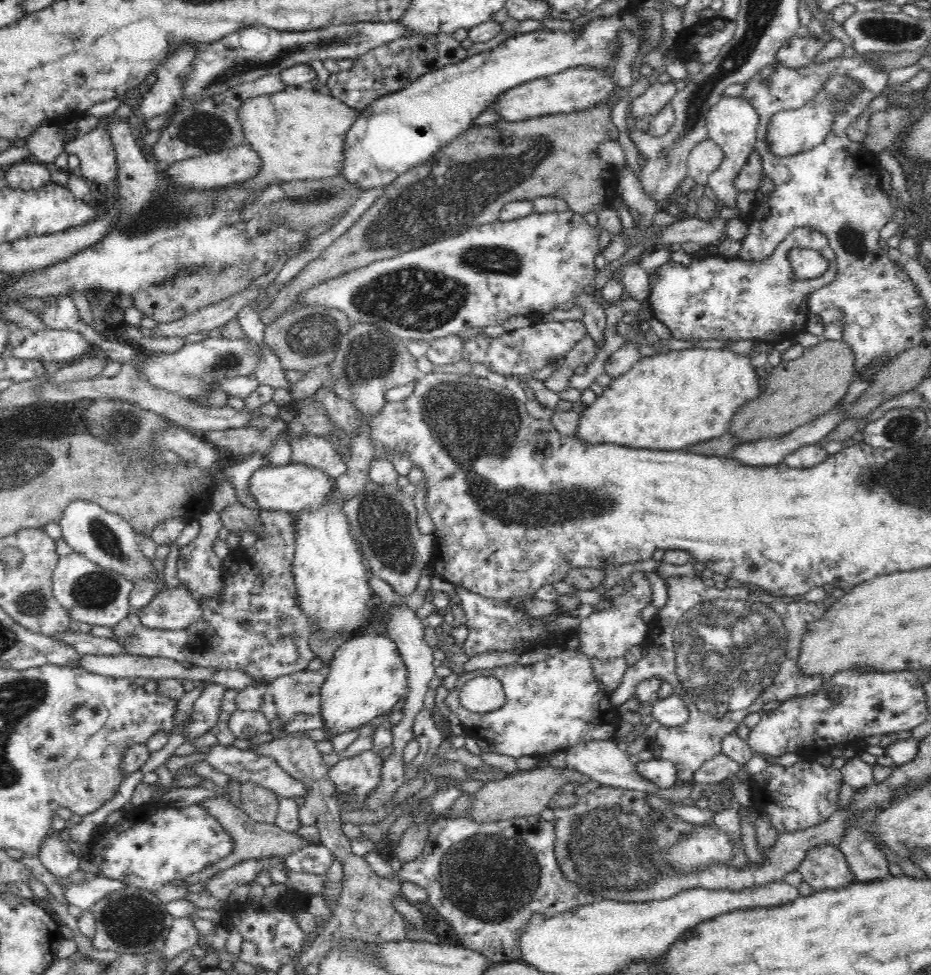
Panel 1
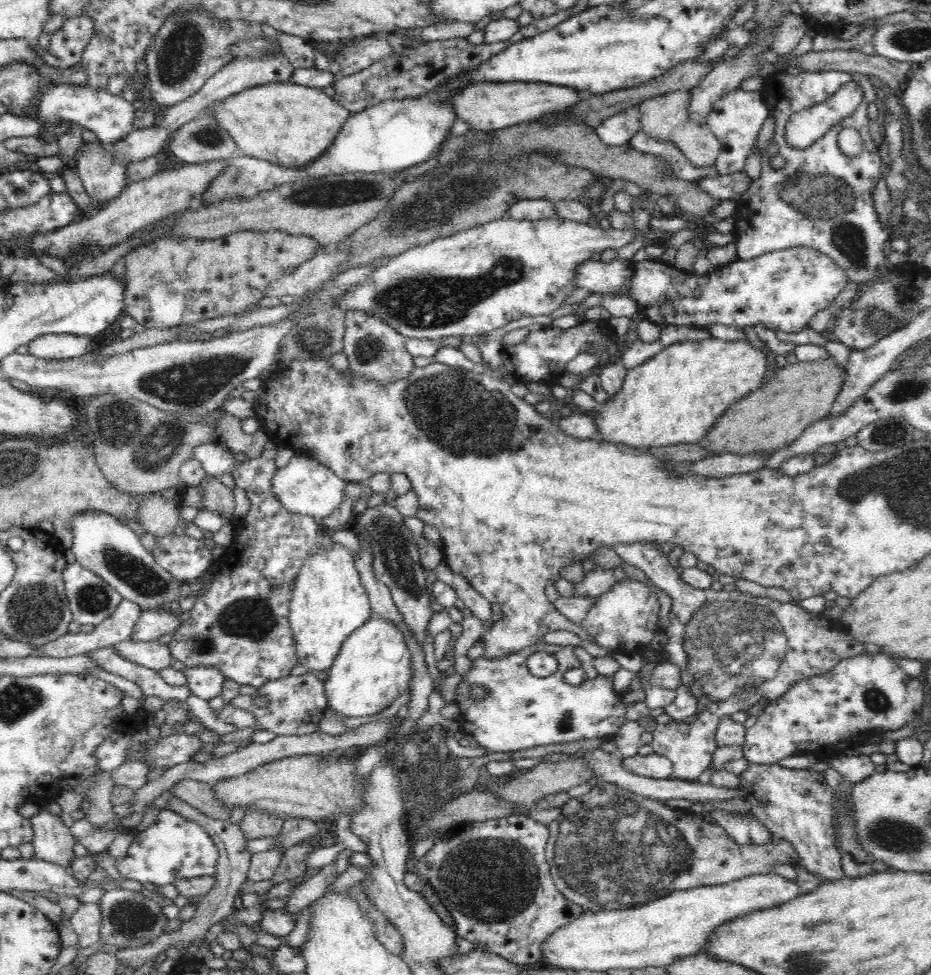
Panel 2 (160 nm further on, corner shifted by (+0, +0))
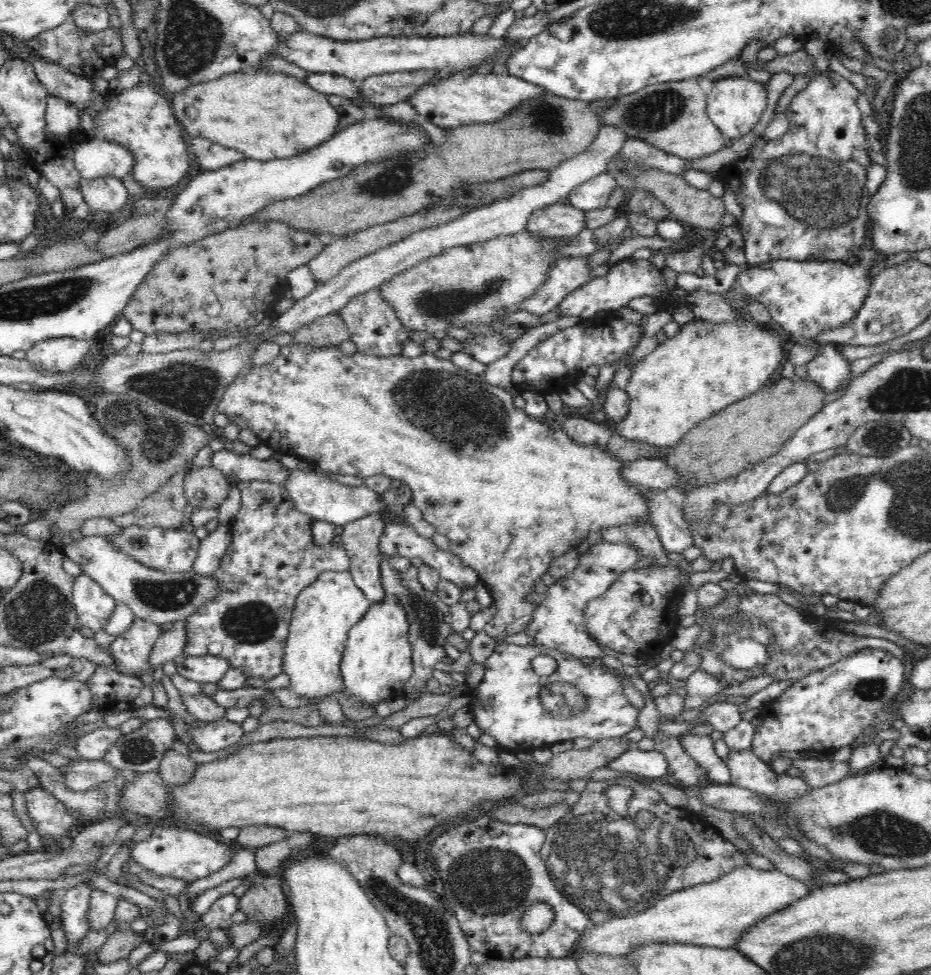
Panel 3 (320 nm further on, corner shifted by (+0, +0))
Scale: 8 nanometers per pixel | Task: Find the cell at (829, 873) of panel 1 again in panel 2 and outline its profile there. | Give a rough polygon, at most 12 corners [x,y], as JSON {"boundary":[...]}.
{"boundary":[[750,763],[744,800],[798,866],[844,877],[822,771]]}

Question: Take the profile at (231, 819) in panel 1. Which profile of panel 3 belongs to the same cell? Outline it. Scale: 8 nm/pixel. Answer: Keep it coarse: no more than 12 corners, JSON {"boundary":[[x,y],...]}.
{"boundary":[[170,748],[158,771],[168,786],[188,782],[197,763]]}

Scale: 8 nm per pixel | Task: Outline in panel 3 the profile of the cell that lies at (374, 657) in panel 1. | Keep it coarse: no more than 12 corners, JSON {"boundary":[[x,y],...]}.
{"boundary":[[394,595],[344,642],[345,692],[379,704],[413,674],[408,617]]}

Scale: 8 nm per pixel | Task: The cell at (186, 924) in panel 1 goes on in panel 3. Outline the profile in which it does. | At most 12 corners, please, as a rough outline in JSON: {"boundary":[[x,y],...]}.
{"boundary":[[238,847],[222,870],[189,883],[197,894],[257,872],[256,847]]}

